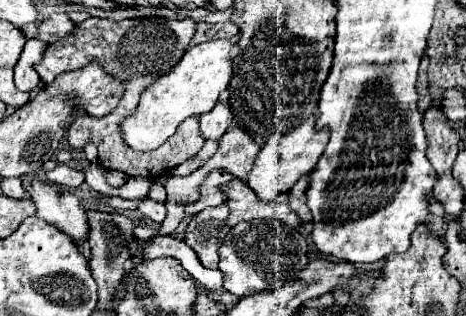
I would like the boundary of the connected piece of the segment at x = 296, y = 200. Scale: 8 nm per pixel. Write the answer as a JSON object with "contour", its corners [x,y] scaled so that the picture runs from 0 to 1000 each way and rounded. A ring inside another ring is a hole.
{"contour":[[[665,547],[652,554],[627,598],[622,598],[622,655],[639,674],[639,687],[661,706],[665,699],[665,661],[657,649],[657,598],[661,598],[661,579],[665,573]]]}

